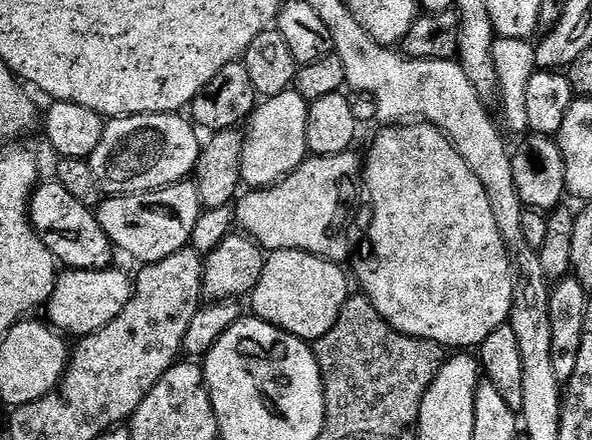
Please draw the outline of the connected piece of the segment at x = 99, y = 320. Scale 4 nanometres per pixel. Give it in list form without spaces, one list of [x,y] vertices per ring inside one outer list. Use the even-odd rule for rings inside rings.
[[[116,266],[94,270],[70,268],[61,271],[56,278],[54,294],[50,294],[46,305],[49,316],[47,319],[53,328],[72,338],[101,332],[110,322],[114,322],[114,318],[118,318],[118,314],[122,314],[122,310],[130,302],[133,283],[133,277],[119,272]]]

